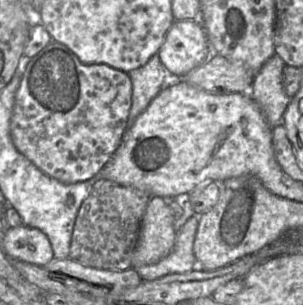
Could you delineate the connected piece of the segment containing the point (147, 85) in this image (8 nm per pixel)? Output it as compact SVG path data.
M158 54L152 56L145 65L128 74L132 81L132 105L128 116L129 128L170 82L170 76Z

